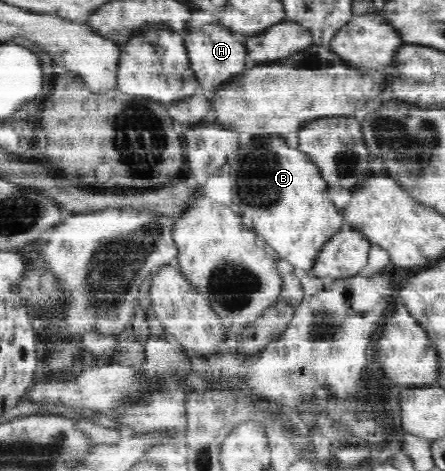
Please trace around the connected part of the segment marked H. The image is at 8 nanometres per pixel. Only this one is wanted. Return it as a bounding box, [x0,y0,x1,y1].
[184,25,247,91]

